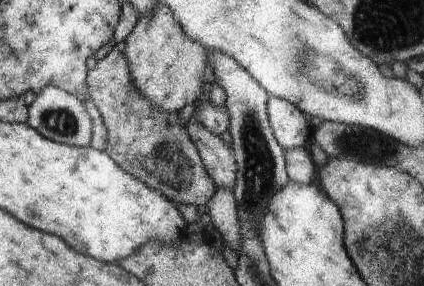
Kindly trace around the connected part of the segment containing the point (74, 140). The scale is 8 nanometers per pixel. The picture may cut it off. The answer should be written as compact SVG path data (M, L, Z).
M50 85L42 89L42 93L38 93L34 102L27 108L28 117L26 123L40 133L42 137L80 148L90 146L92 121L84 102L81 102L77 95L68 93L60 89L60 87Z

